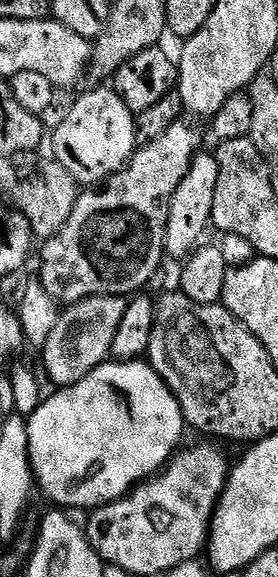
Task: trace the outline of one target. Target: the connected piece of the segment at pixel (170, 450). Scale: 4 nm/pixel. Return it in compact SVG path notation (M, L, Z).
M109 360L98 367L94 372L90 372L90 376L86 376L82 380L78 380L78 384L73 386L65 386L57 389L56 394L45 397L37 408L37 411L27 417L28 435L30 436L30 448L28 455L32 461L32 473L34 475L35 485L53 502L53 507L67 508L72 510L84 510L83 512L91 512L97 510L99 506L105 506L111 502L116 502L120 498L125 498L135 487L153 479L161 470L167 467L172 461L174 455L181 449L180 441L184 438L184 430L186 431L186 423L184 413L178 404L178 400L174 396L174 392L170 392L170 388L162 380L162 376L158 376L158 372L152 365L144 360Z

